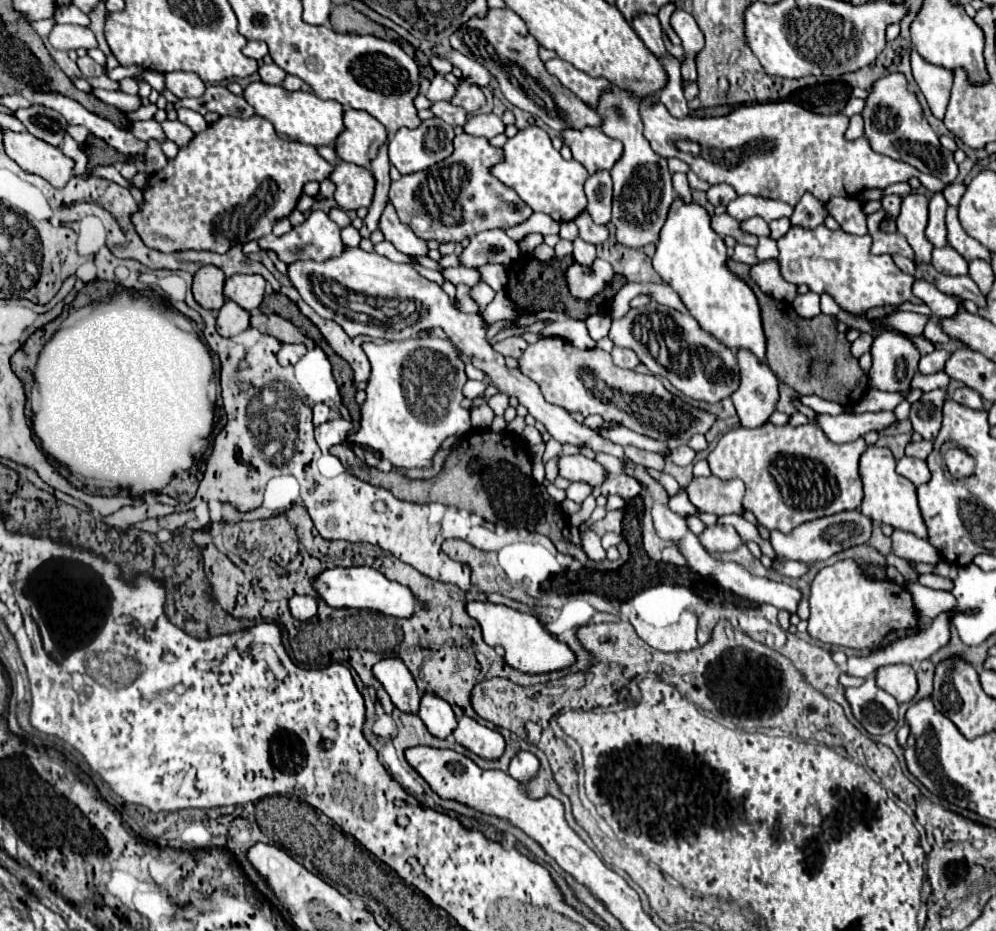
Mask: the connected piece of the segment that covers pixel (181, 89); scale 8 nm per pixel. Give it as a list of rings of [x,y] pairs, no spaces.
[[[170,72],[166,74],[166,84],[168,84],[168,90],[178,98],[202,96],[206,90],[206,84],[194,72]]]

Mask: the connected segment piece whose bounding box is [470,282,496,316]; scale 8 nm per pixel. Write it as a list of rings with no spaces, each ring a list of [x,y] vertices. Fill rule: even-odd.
[[[478,282],[476,286],[472,286],[470,288],[470,298],[478,304],[478,314],[482,316],[482,312],[484,312],[484,308],[494,300],[494,296],[496,296],[496,292],[486,284],[486,282]]]

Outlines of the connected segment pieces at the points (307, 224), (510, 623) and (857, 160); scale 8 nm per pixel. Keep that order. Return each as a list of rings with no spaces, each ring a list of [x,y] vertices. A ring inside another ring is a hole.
[[[322,210],[310,212],[310,216],[294,228],[292,232],[280,236],[280,238],[270,238],[270,240],[258,240],[262,250],[274,250],[280,260],[288,264],[288,260],[302,260],[302,258],[312,258],[312,260],[326,260],[328,256],[340,256],[344,252],[344,244],[340,240],[340,226]]]
[[[468,602],[468,614],[480,622],[484,642],[490,646],[502,646],[504,660],[520,672],[528,674],[554,672],[568,668],[576,662],[576,654],[570,650],[570,646],[552,636],[534,614],[524,614],[504,604],[492,604],[492,602]]]
[[[646,98],[640,104],[640,118],[642,118],[648,142],[660,156],[684,160],[698,178],[702,178],[708,184],[730,184],[738,196],[754,194],[754,196],[762,196],[762,198],[782,200],[790,206],[796,206],[800,202],[800,198],[804,196],[804,192],[814,194],[820,202],[828,202],[834,196],[854,198],[864,188],[890,186],[894,182],[908,182],[910,178],[918,178],[920,184],[924,188],[928,188],[930,192],[942,192],[946,188],[946,184],[942,180],[938,180],[936,176],[924,174],[902,160],[894,160],[890,156],[874,152],[870,148],[870,142],[866,136],[860,136],[856,140],[846,140],[844,132],[850,122],[848,116],[816,114],[816,112],[810,112],[788,100],[740,106],[732,114],[718,116],[718,118],[686,116],[686,118],[678,120],[678,118],[670,116],[670,112],[666,110],[666,106],[662,102],[652,102]],[[678,142],[694,142],[696,158],[692,152],[680,150]]]

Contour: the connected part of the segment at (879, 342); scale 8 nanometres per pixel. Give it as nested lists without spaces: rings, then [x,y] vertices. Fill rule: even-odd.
[[[884,332],[874,338],[872,358],[872,368],[868,372],[870,386],[884,392],[902,392],[910,386],[918,370],[920,354],[908,338]],[[898,360],[902,360],[902,378],[898,376]]]

